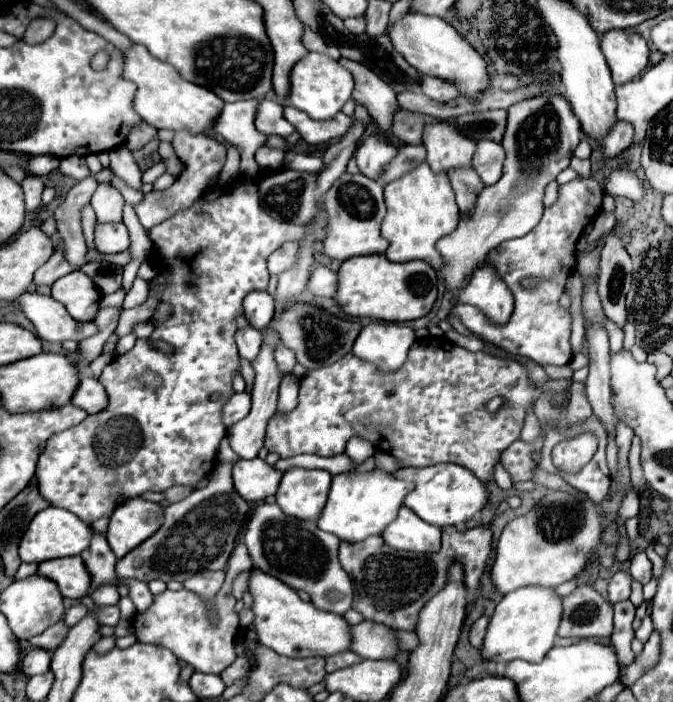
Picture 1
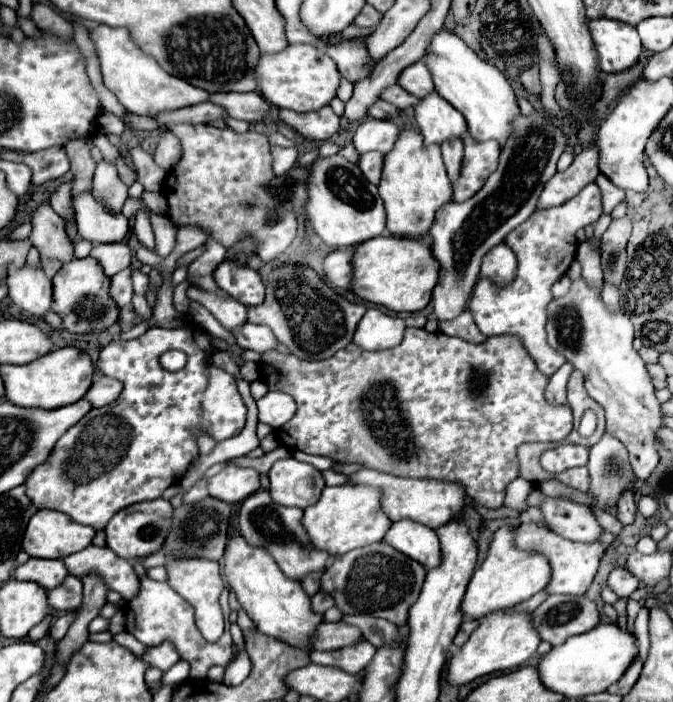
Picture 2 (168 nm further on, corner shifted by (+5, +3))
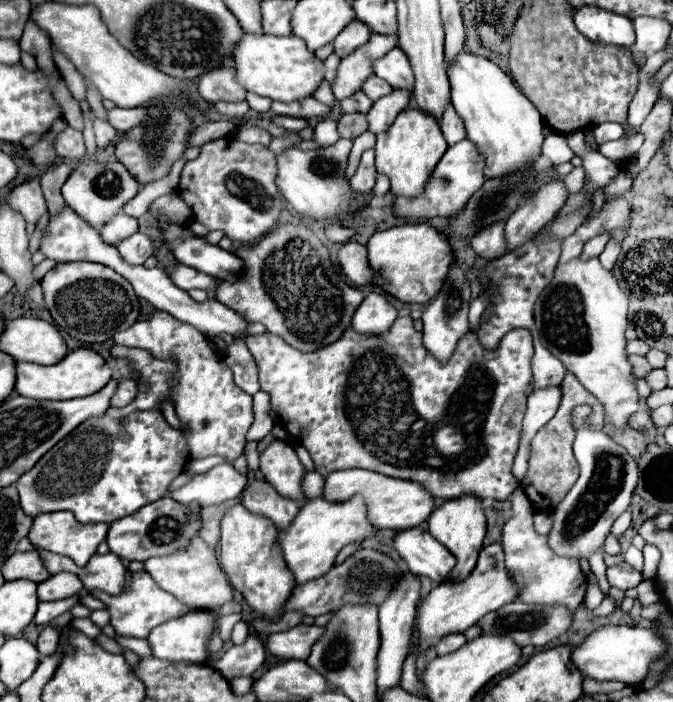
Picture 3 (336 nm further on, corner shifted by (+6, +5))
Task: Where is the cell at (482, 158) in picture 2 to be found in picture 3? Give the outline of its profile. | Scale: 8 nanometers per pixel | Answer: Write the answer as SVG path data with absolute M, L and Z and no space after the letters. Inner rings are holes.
M460 140L454 146L448 146L446 154L434 168L432 176L428 178L424 192L416 198L410 200L398 200L394 196L392 210L398 218L450 218L454 216L466 202L468 198L484 184L484 174L482 174L482 156L478 156L478 150L470 140Z

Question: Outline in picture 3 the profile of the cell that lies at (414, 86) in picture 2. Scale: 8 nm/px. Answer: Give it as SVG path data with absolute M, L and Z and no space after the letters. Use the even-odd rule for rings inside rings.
M398 46L386 52L380 60L374 60L372 70L376 76L386 80L392 88L412 88L414 86L414 74L412 74L408 56Z

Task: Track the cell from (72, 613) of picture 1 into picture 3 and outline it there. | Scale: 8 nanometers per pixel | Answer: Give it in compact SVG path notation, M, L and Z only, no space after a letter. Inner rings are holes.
M46 628L46 630L40 634L40 638L38 638L38 642L36 642L36 650L38 650L38 654L40 654L40 660L56 652L58 640L60 640L60 632L58 632L56 628Z

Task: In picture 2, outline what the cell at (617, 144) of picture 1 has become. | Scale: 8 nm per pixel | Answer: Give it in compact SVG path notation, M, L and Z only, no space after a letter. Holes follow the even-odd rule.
M587 146L575 156L573 164L565 172L557 172L551 182L547 182L543 194L539 196L539 208L551 208L573 198L583 186L595 182L599 172L599 148Z

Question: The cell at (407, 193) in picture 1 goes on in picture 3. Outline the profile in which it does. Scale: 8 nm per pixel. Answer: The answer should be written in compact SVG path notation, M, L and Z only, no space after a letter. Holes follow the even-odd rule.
M404 108L388 130L376 136L376 168L386 174L392 184L394 196L414 198L422 192L430 172L444 156L448 144L440 130L440 122L420 108Z

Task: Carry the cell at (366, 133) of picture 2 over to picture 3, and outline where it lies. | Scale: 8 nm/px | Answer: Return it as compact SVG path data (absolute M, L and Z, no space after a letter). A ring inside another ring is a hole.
M394 88L388 96L382 96L380 100L376 100L368 112L370 130L374 134L386 130L388 124L392 124L396 120L398 112L402 112L410 104L410 98L412 98L412 90Z

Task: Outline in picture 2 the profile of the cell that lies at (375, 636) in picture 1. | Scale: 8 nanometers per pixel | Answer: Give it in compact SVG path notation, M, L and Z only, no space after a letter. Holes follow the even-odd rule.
M323 622L319 630L315 632L313 650L339 650L343 646L353 646L363 638L361 630L357 626L345 624L345 622Z

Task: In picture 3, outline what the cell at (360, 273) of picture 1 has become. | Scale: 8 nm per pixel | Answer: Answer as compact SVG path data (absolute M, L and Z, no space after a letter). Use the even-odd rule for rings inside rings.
M402 224L376 232L368 240L368 260L374 272L378 272L376 284L382 290L402 302L428 302L442 288L454 262L454 250L430 224Z

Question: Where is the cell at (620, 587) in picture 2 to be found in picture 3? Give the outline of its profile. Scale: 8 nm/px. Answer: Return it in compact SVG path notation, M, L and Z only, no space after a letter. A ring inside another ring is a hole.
M622 562L622 564L616 564L616 566L610 566L606 570L606 576L608 576L608 582L610 586L616 586L620 590L628 590L628 588L636 588L640 582L642 582L642 576L636 568L632 568L630 564Z

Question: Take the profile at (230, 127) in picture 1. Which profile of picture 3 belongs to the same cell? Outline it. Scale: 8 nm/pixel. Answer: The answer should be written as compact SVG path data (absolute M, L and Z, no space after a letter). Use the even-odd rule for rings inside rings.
M112 108L106 110L106 120L120 132L128 132L132 126L138 126L146 116L146 108Z

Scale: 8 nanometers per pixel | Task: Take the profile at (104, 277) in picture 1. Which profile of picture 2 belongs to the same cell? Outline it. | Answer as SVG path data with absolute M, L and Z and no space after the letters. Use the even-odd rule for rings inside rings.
M97 244L91 250L91 256L95 260L99 260L105 276L109 276L109 278L113 278L117 272L131 266L131 250L127 244L115 244L115 246Z

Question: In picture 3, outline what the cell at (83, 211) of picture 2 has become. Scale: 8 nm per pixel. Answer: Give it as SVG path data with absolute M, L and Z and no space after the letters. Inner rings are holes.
M82 160L72 166L72 172L62 186L62 196L66 204L70 204L74 212L78 212L86 222L90 222L92 226L102 226L114 214L118 214L122 204L132 200L138 194L138 190L140 190L138 182L130 176L130 172L126 172L126 168L120 162Z

